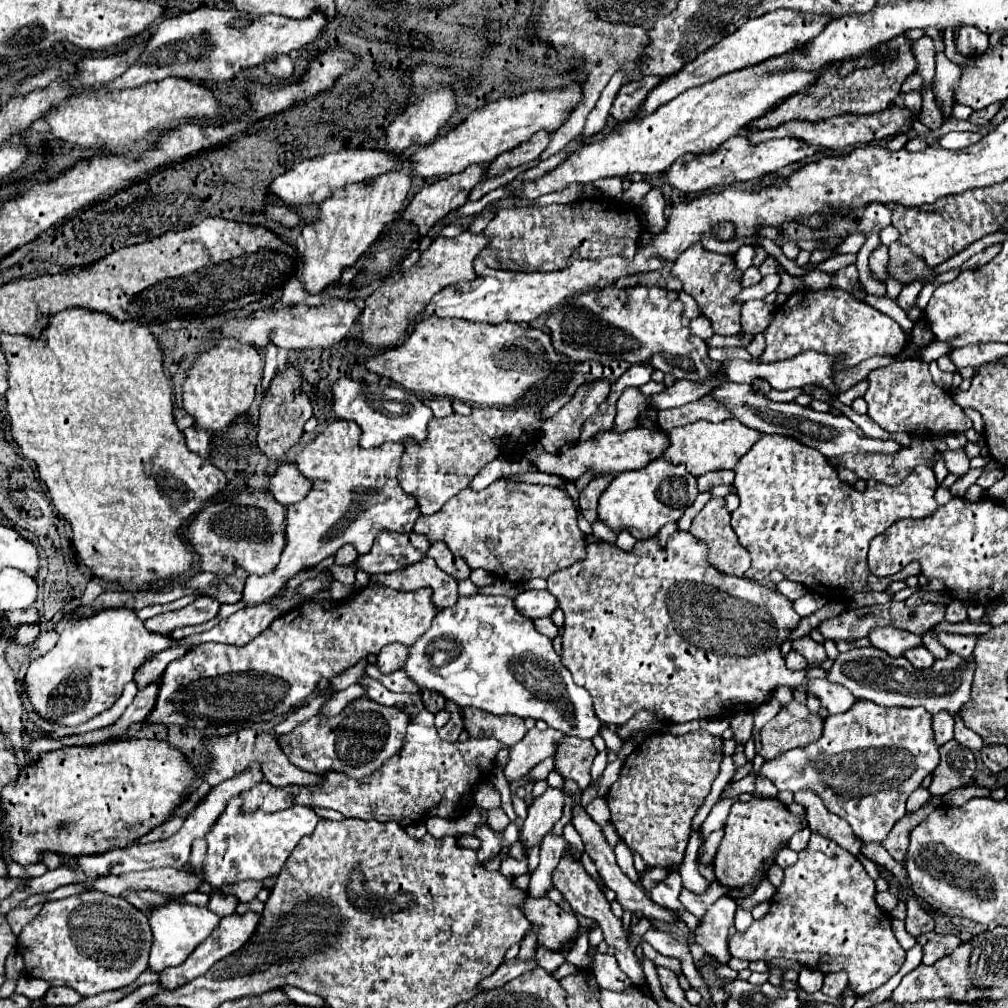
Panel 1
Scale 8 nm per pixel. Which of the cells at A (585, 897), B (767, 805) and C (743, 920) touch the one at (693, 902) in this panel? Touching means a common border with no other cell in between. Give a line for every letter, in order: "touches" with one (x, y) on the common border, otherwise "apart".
A: apart
B: touches (722, 885)
C: apart

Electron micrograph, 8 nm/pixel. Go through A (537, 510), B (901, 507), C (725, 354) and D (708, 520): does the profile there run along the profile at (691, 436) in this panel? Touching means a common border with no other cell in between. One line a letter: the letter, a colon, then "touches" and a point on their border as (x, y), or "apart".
A: apart
B: touches (748, 451)
C: apart
D: apart

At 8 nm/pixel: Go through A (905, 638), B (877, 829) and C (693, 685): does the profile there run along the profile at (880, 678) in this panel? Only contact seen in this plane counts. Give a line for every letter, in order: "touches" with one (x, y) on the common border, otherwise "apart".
A: touches (886, 652)
B: touches (896, 705)
C: touches (842, 685)

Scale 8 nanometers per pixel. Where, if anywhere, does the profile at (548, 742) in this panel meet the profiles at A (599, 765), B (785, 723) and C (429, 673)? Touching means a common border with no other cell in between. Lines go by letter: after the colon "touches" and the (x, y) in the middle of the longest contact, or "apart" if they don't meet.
A: apart
B: apart
C: touches (557, 729)

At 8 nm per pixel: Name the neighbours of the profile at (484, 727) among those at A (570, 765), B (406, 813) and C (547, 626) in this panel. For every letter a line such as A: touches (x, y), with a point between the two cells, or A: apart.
A: apart
B: touches (492, 737)
C: apart

